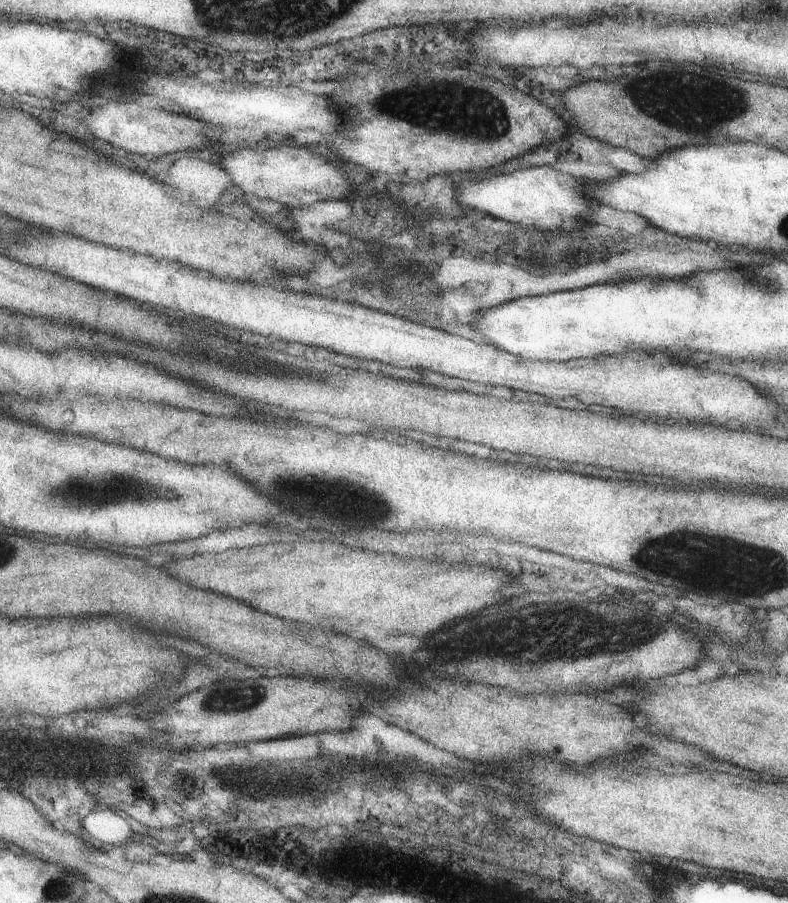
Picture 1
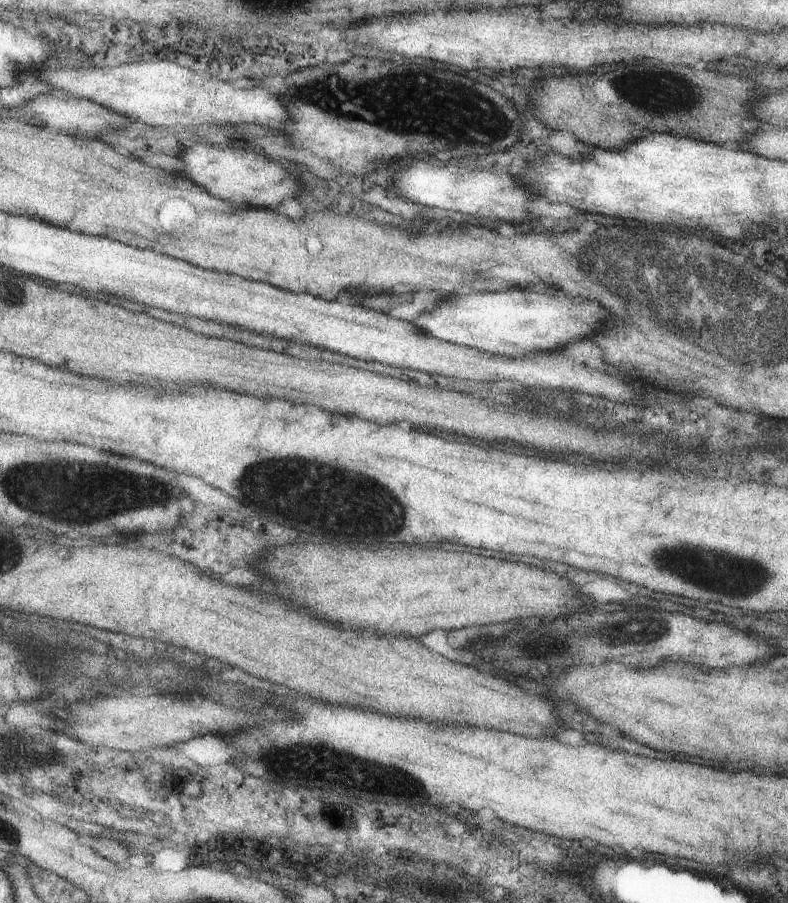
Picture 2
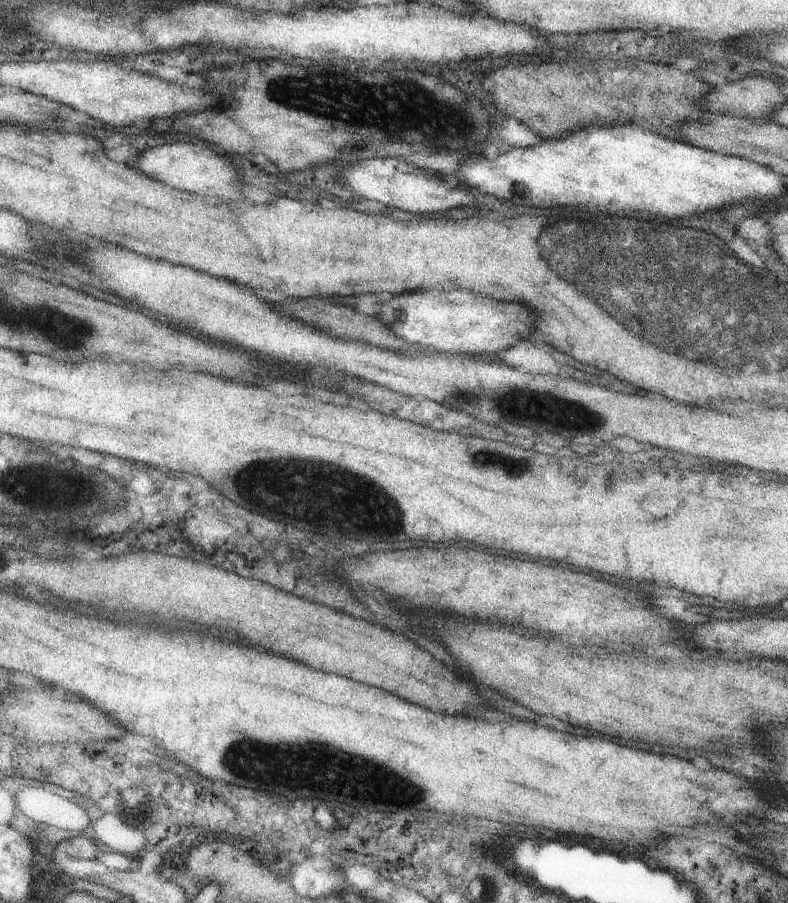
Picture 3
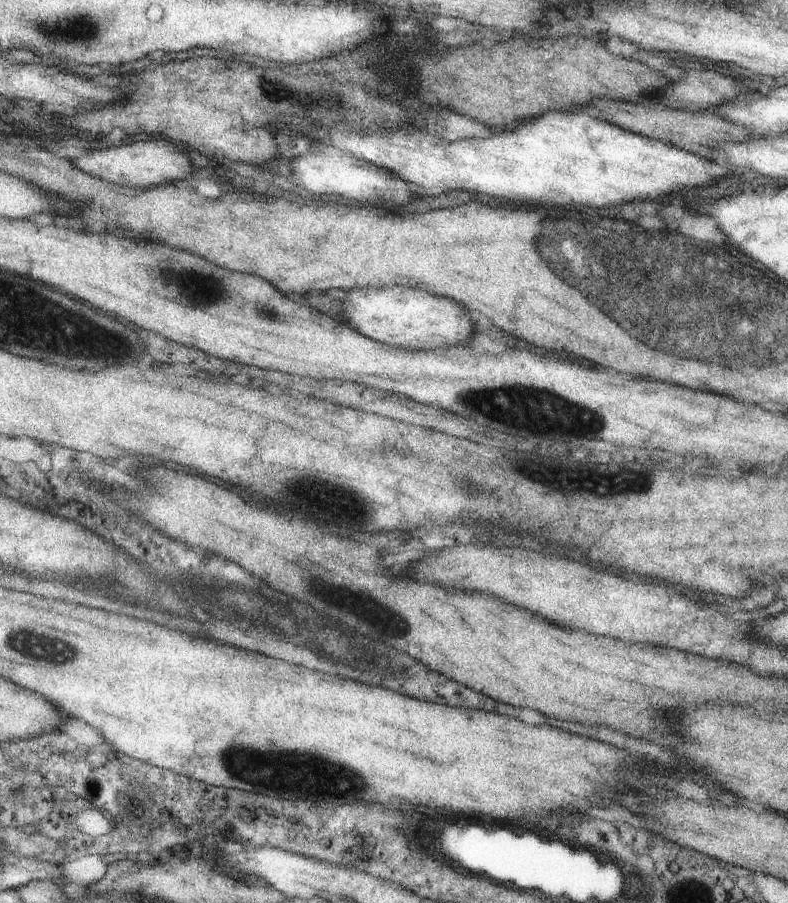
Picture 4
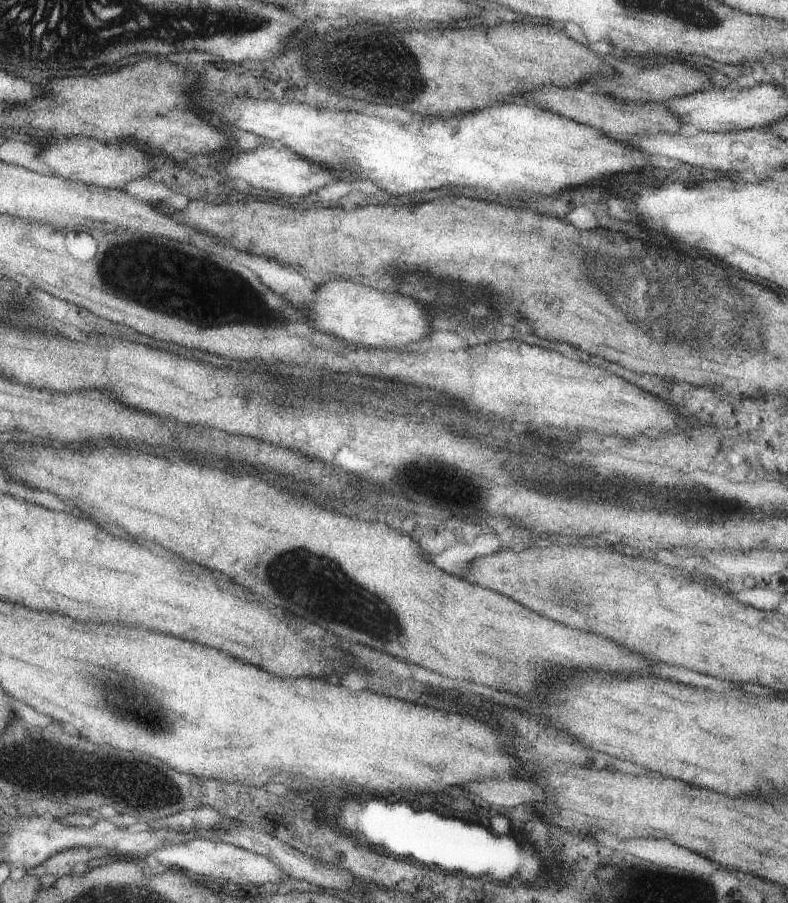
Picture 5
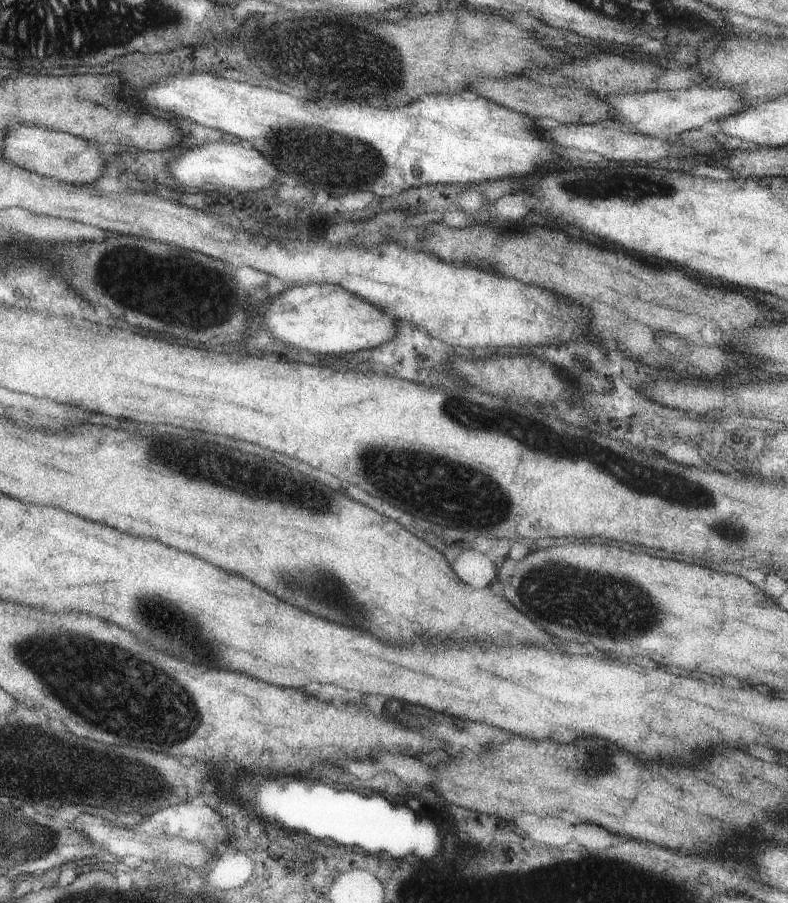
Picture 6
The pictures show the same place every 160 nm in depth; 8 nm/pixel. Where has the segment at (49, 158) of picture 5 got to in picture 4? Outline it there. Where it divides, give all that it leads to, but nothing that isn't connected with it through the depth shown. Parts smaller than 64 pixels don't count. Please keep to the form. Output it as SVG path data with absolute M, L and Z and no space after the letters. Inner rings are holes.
M145 140L145 142L133 142L117 148L103 148L103 150L89 150L83 156L69 158L73 164L102 180L113 182L113 184L125 184L127 187L137 186L137 188L147 188L147 186L157 186L157 184L167 184L175 180L183 180L191 176L193 166L191 160L187 158L185 152L181 152L173 142L169 140Z

